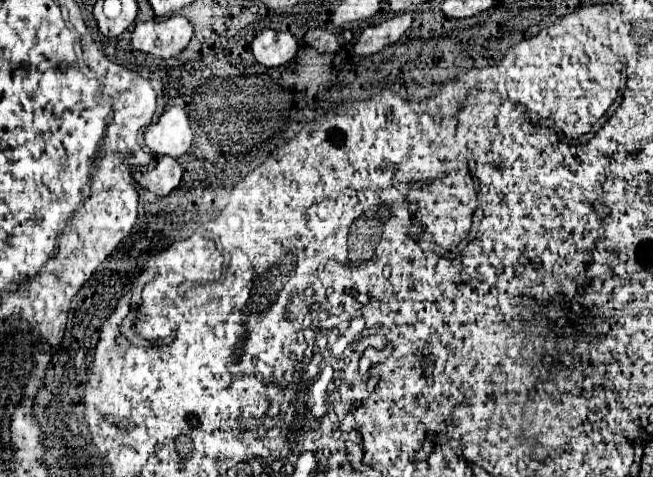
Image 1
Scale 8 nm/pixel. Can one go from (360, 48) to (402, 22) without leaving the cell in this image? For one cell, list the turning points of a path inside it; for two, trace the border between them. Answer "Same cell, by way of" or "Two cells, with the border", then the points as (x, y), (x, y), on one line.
Same cell, by way of (374, 39)

